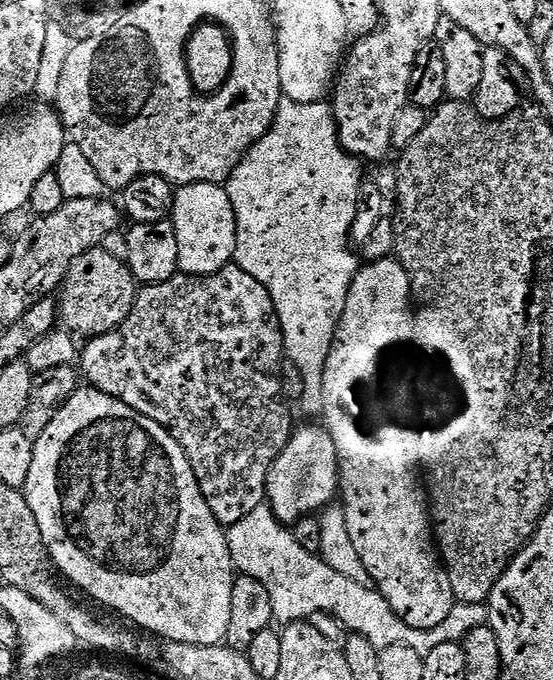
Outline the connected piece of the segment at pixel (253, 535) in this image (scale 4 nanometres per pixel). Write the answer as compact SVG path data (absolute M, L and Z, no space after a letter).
M261 506L255 508L246 518L242 518L237 524L227 529L228 545L232 555L232 563L243 575L253 576L270 594L272 614L277 621L304 622L308 616L316 613L328 613L334 619L340 621L349 633L361 636L369 640L377 650L405 644L411 648L431 648L436 644L436 636L432 636L431 628L408 628L392 613L388 604L380 597L375 587L368 584L359 584L353 580L347 580L338 570L334 570L329 564L324 563L319 555L311 556L294 537L289 529L281 524L273 515L271 508Z

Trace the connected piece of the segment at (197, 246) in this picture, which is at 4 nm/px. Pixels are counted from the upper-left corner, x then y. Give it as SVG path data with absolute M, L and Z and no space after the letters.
M196 183L181 185L176 191L171 221L179 246L179 271L189 276L209 276L227 267L237 246L236 215L223 185Z

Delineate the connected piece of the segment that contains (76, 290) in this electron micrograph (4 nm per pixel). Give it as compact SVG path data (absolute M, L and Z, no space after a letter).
M104 246L91 249L73 261L58 292L59 323L65 324L70 330L69 333L75 334L74 332L77 332L78 335L84 336L83 338L104 336L108 332L113 332L119 324L126 322L136 301L138 285L132 276L132 271L129 270L127 263L121 257L119 260L114 253L107 252L106 249L107 247Z

